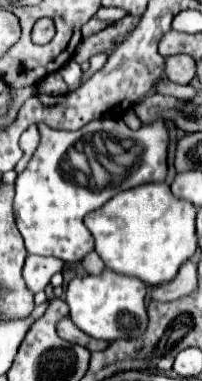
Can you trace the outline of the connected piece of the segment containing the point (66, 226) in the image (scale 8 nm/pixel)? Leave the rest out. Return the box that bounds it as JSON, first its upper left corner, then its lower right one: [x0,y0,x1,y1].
[16,119,170,263]

